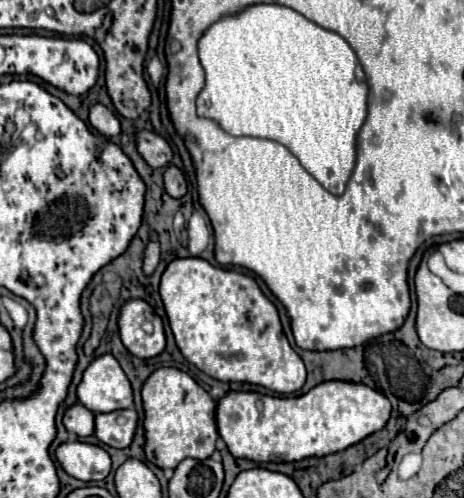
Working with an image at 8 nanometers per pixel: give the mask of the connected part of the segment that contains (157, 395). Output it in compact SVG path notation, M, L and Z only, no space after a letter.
M160 368L156 370L142 388L142 402L144 402L144 430L146 430L146 458L156 462L158 468L176 468L184 458L194 460L206 460L216 450L218 440L218 428L216 428L216 402L210 398L210 394L198 386L186 372L180 372L176 368Z

